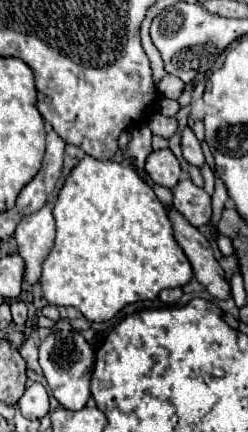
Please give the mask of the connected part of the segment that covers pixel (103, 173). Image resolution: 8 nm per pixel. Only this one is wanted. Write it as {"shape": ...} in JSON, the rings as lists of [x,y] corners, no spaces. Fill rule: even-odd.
{"shape":[[[85,156],[65,180],[53,206],[57,220],[55,246],[43,262],[41,292],[49,304],[73,306],[89,322],[107,322],[123,306],[139,300],[153,300],[163,288],[185,286],[193,278],[191,264],[173,236],[173,224],[153,188],[129,164],[95,160]]]}

